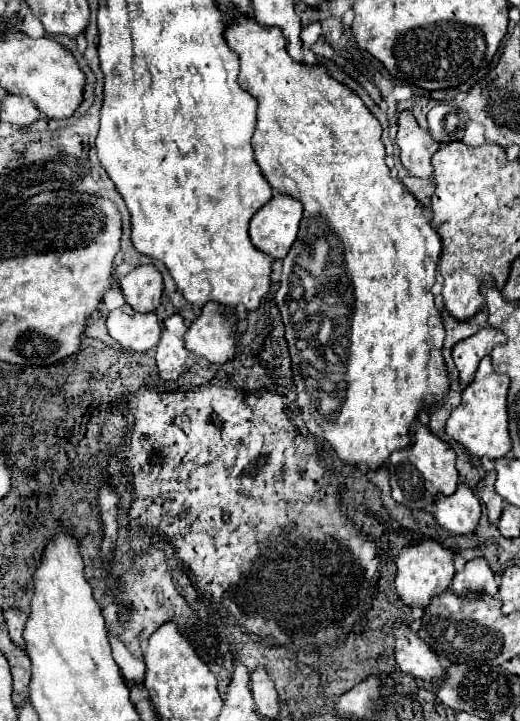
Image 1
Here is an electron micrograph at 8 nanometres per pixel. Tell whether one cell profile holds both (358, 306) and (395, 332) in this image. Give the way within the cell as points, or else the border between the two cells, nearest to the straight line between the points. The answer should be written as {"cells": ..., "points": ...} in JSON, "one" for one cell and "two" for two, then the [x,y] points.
{"cells":"one","points":[[370,322],[384,318],[400,333]]}

